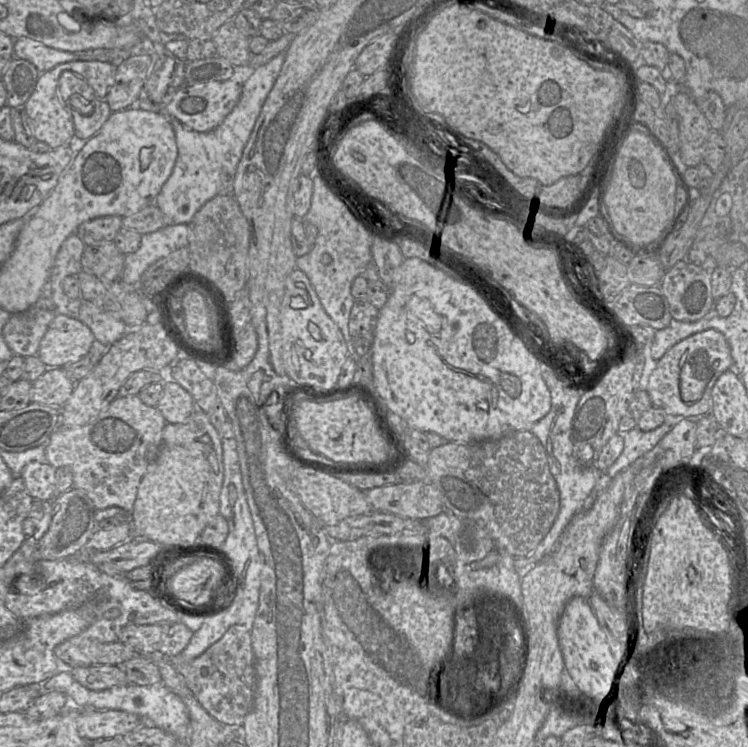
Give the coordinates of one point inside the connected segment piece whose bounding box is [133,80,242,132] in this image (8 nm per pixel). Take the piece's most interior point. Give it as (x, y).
(202, 107)

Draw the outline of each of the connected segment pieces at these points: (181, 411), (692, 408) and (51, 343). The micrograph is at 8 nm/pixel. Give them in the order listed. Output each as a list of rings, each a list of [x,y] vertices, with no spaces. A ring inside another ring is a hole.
[[[174,381],[163,384],[162,396],[156,408],[165,418],[166,423],[186,422],[196,410],[193,397]]]
[[[708,329],[683,339],[656,361],[656,365],[647,379],[646,391],[652,407],[663,410],[666,416],[683,416],[696,422],[700,417],[710,413],[712,389],[720,375],[728,371],[732,365],[731,349],[721,332]]]
[[[57,313],[36,355],[47,368],[64,368],[85,357],[95,342],[92,331],[78,318]]]

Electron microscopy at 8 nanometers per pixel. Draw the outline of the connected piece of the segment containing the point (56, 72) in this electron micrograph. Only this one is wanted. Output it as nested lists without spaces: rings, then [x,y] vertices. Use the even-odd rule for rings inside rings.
[[[55,66],[43,72],[38,77],[35,88],[23,106],[23,112],[28,119],[28,125],[33,135],[40,141],[47,143],[52,149],[69,145],[75,138],[73,117],[66,108],[58,88],[59,78],[67,69]]]

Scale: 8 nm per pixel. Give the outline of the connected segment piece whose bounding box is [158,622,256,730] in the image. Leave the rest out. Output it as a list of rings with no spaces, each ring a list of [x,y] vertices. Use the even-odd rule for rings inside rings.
[[[183,622],[170,624],[164,630],[164,635],[159,641],[159,652],[167,656],[173,668],[180,674],[187,686],[194,691],[200,705],[218,722],[229,725],[232,730],[240,727],[252,708],[256,693],[255,658],[251,644],[251,627],[243,625],[231,626],[225,634],[204,653],[191,661],[182,660],[179,654],[186,648],[193,636],[193,630]]]

